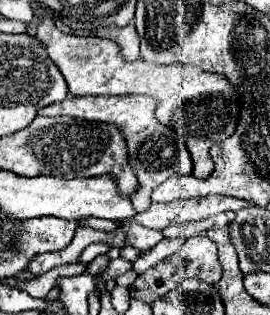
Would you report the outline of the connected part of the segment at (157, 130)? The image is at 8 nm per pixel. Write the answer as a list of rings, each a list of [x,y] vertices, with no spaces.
[[[68,95],[66,101],[40,109],[40,115],[68,115],[76,119],[102,121],[102,123],[116,125],[124,135],[124,141],[128,147],[128,163],[134,175],[138,177],[138,181],[150,187],[158,187],[168,177],[172,177],[172,173],[192,175],[192,159],[190,159],[186,145],[178,139],[172,139],[172,129],[156,121],[154,109],[156,109],[154,99],[146,95],[122,95],[122,97],[106,97],[106,95],[72,97]]]

